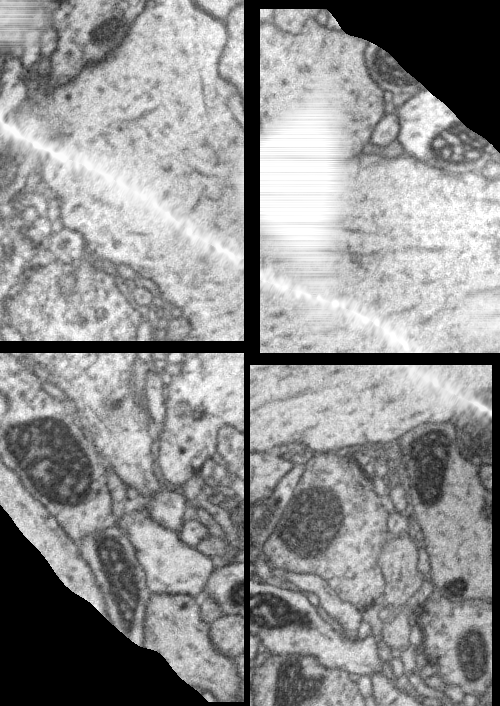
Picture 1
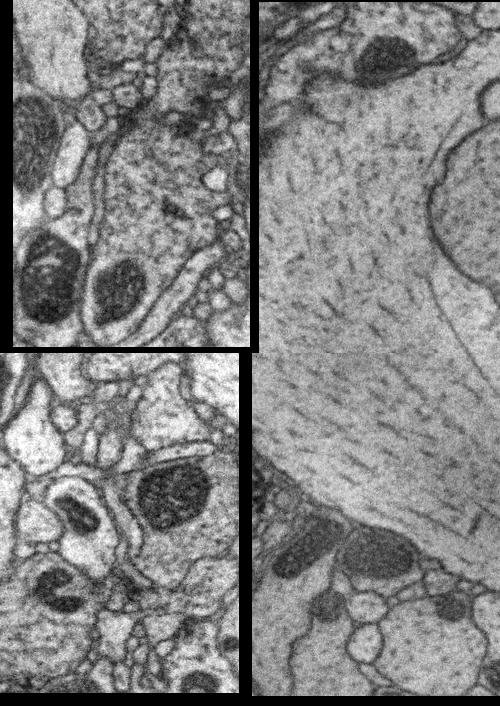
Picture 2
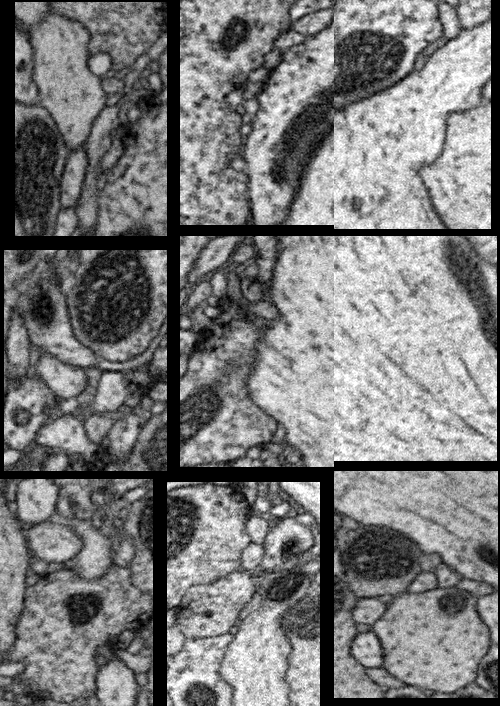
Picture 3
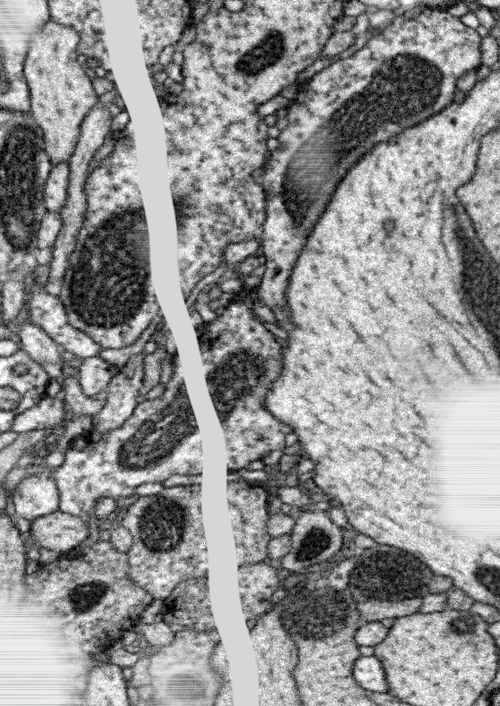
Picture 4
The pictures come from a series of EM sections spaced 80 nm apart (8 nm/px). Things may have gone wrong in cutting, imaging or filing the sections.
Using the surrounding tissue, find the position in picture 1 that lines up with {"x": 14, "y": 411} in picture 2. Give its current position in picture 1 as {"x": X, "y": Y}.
{"x": 145, "y": 564}

